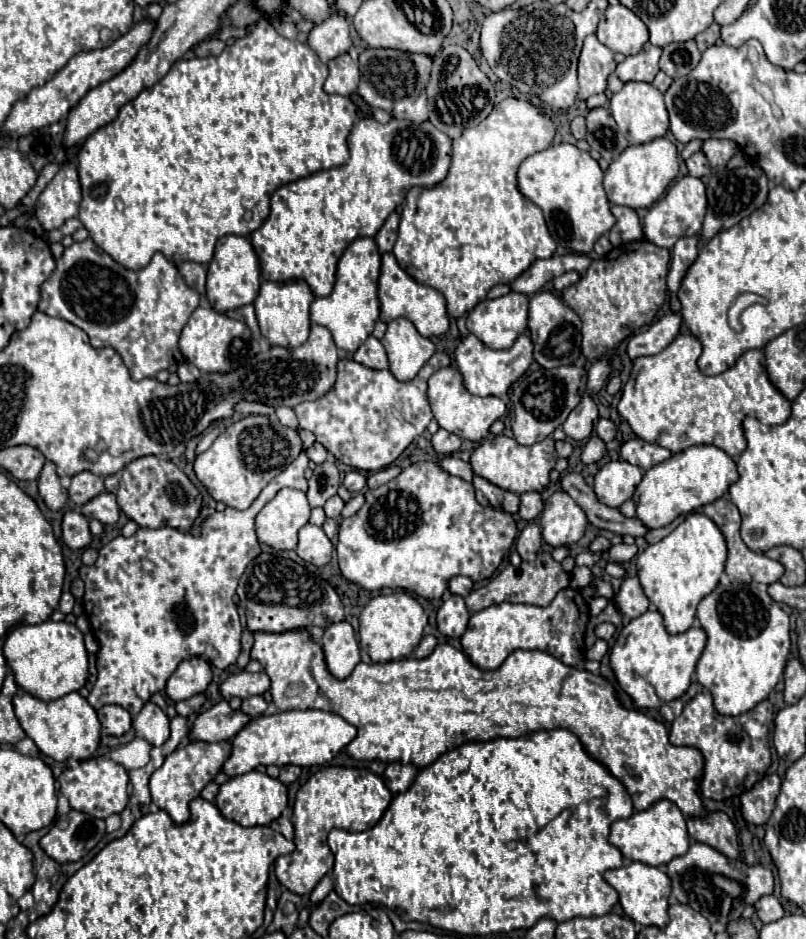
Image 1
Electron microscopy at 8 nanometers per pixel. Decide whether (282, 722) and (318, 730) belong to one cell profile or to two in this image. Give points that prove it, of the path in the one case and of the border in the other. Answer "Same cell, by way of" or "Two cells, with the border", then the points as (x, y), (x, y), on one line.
Same cell, by way of (298, 726)

